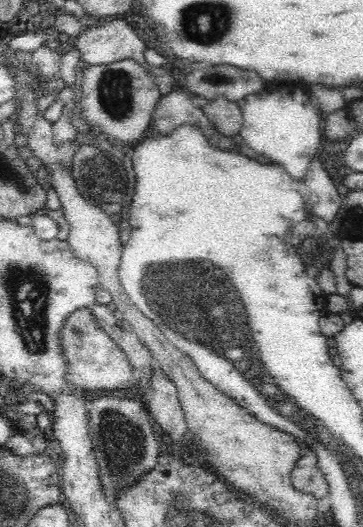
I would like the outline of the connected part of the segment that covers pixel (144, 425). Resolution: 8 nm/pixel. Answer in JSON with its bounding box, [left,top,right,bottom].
[87,392,159,506]

